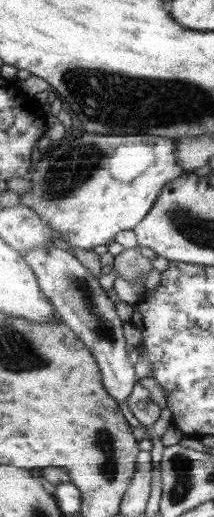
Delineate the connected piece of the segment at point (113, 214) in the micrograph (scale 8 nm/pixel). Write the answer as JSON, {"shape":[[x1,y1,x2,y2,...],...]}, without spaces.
{"shape":[[85,132,73,140,53,143,41,155,40,161,31,171,32,189,21,195,21,202,37,210,51,226,51,230,61,234,71,246,77,246,81,250,107,246,116,242,115,237,119,233,134,230,154,208,155,201,162,196,166,185,186,173,179,162,175,140,166,136]]}

